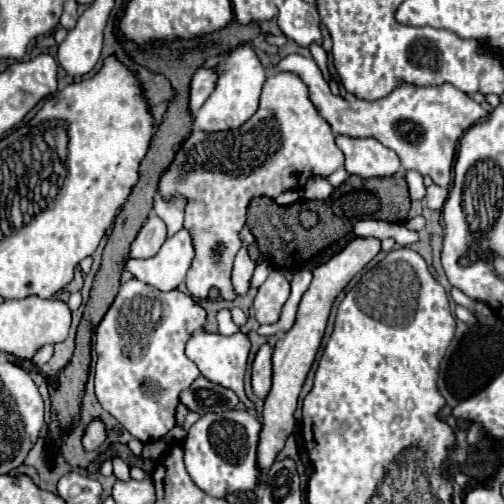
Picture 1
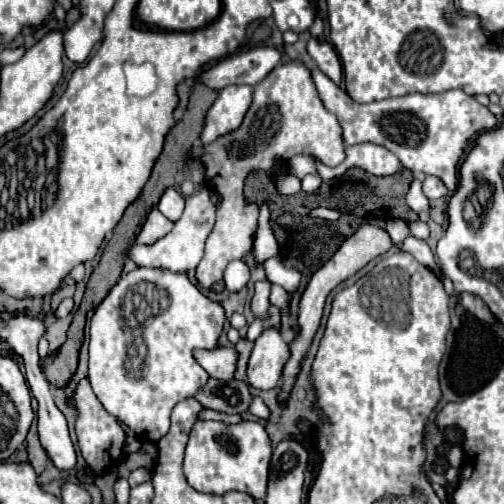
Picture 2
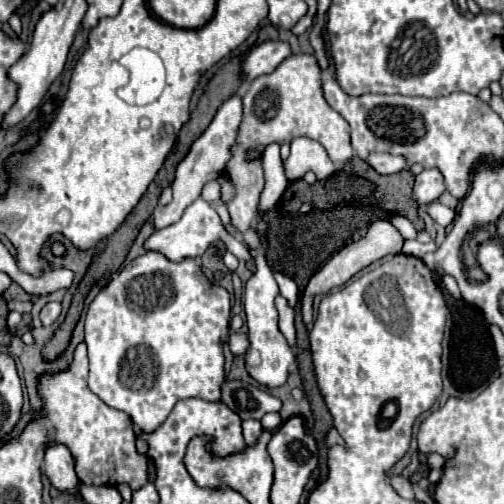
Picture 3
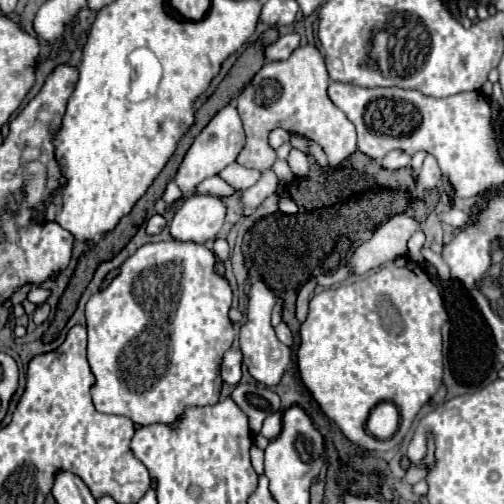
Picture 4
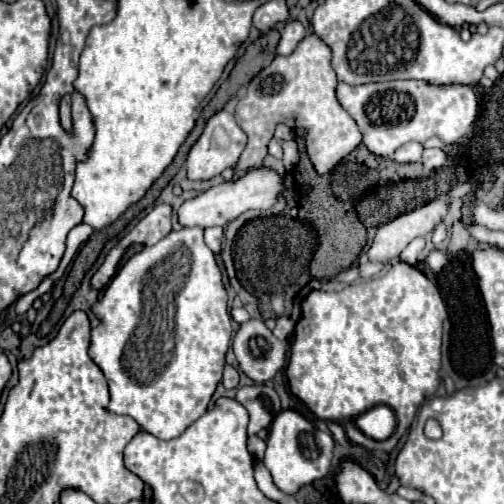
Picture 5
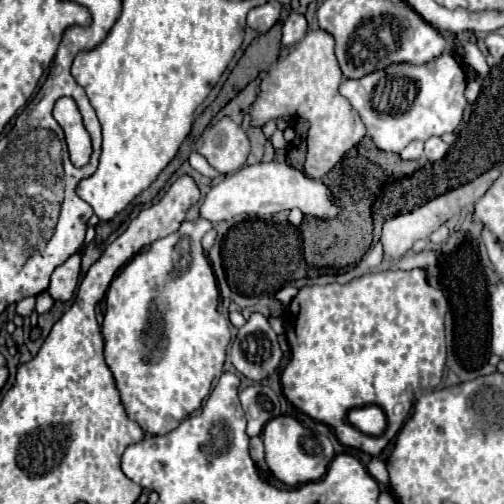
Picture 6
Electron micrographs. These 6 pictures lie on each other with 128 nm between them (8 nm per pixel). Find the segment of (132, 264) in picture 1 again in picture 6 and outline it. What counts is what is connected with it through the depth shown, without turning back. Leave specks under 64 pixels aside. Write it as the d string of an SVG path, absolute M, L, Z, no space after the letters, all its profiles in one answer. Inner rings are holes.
M258 162L252 166L244 166L242 170L228 174L220 184L212 186L204 204L200 206L200 218L210 222L232 220L238 214L256 214L256 216L272 216L276 212L300 208L306 216L314 218L336 218L340 214L338 198L332 190L320 180L312 180L304 176L304 172L292 168L288 162Z

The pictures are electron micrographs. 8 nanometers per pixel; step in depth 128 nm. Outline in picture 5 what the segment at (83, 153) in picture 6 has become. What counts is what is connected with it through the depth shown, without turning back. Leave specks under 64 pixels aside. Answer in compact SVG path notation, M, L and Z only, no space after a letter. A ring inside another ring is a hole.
M68 94L61 99L59 116L62 128L64 128L66 132L72 132L71 97Z

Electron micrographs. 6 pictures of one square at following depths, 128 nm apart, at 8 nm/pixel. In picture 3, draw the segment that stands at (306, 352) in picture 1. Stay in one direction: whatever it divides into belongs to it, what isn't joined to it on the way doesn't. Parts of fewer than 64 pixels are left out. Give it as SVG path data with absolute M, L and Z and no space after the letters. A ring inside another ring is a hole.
M376 220L376 222L368 228L368 234L366 234L362 240L344 246L338 254L334 254L334 256L330 258L330 262L328 262L322 270L318 270L318 272L310 278L310 282L308 282L308 286L306 286L304 294L302 294L302 318L304 318L304 324L312 324L312 314L314 314L314 312L312 312L312 298L314 298L316 294L322 294L322 292L328 292L328 290L334 288L334 286L346 284L346 282L348 282L354 274L358 274L362 268L370 266L372 262L376 262L376 260L380 260L380 258L384 258L384 256L388 256L388 254L400 254L400 252L402 252L402 246L404 246L404 238L402 238L402 234L398 232L398 228L396 228L394 224L388 222L388 220Z

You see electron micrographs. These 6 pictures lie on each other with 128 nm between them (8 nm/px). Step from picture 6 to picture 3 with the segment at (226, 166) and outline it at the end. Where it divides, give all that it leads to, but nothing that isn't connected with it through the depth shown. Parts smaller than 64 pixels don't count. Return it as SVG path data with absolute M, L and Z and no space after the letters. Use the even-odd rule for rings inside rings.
M234 94L232 98L228 98L216 112L214 120L210 122L210 126L202 132L200 138L194 140L194 144L190 146L188 154L184 156L184 160L178 164L176 168L176 178L172 182L172 190L174 190L174 198L168 206L156 206L154 214L152 214L152 222L156 228L164 228L164 226L170 226L174 222L180 220L180 216L184 214L186 206L190 206L202 192L204 184L216 180L226 164L230 162L232 158L232 148L236 144L236 136L238 136L238 126L242 122L242 100L238 94Z

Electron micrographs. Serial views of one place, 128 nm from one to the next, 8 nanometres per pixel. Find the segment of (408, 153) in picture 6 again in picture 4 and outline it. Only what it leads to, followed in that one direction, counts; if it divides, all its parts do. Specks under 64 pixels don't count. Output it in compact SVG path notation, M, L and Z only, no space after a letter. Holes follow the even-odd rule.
M392 150L384 160L382 160L382 166L388 168L388 170L398 170L398 168L404 168L404 166L410 166L410 160L412 156L402 152L402 150Z

